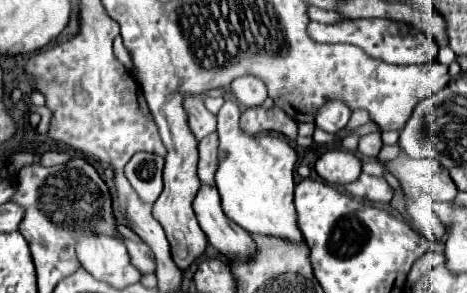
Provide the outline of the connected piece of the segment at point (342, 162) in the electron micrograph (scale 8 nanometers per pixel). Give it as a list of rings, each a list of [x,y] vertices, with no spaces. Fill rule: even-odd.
[[[329,150],[317,160],[315,170],[329,184],[349,184],[361,174],[361,160],[347,150]]]

